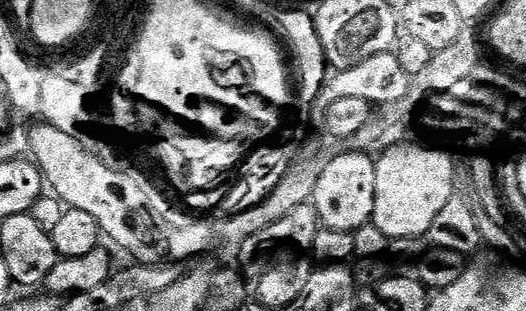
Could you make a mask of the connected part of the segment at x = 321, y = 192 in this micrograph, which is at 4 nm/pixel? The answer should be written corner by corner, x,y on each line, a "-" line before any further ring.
348,152
329,162
320,173
320,181
314,190
313,204
322,227
355,231
371,222
376,205
375,160
364,152

